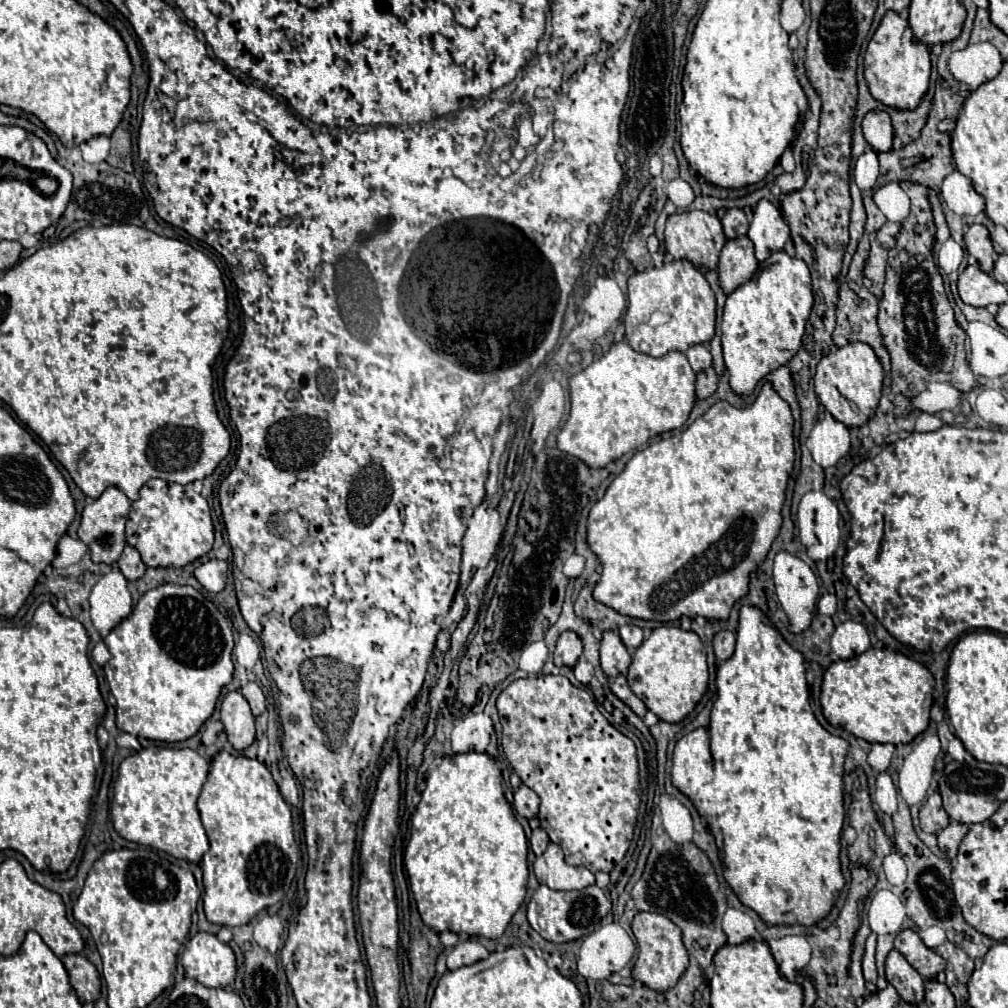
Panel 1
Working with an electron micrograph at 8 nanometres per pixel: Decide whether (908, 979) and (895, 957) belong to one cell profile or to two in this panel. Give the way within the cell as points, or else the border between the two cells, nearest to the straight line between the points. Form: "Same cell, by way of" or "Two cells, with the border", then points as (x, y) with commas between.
Same cell, by way of (903, 968)

